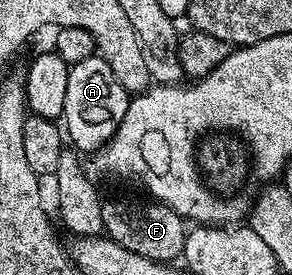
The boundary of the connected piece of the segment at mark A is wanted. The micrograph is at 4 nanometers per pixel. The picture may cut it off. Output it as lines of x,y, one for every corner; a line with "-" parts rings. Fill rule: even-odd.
95,56
88,60
80,60
80,64
71,66
61,121
64,123
65,137
69,143
71,140
73,149
78,152
101,151
116,132
120,120
124,120
124,112
130,99
131,95
127,94
125,88
116,80
112,68
108,68
103,58

